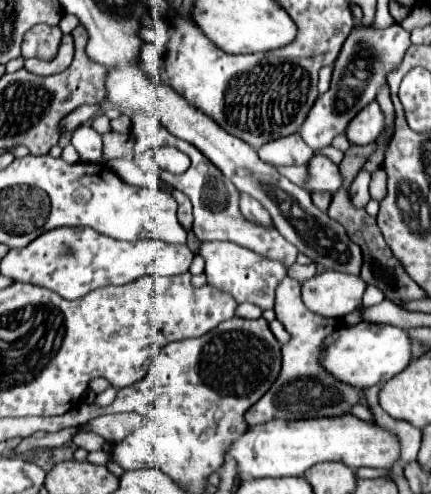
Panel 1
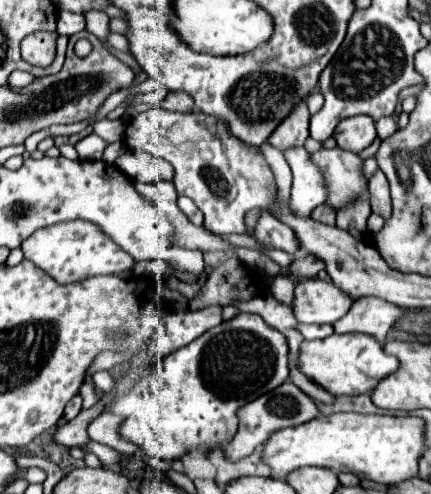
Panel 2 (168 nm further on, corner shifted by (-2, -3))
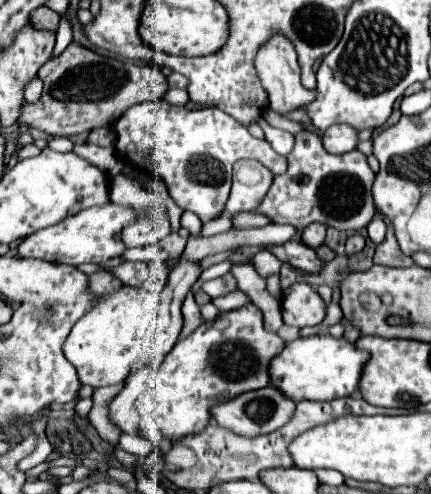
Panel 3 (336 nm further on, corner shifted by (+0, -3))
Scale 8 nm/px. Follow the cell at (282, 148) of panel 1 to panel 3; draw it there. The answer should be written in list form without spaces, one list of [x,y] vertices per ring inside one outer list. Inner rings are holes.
[[[281,32],[273,34],[267,42],[263,42],[263,46],[259,48],[259,52],[255,54],[255,70],[259,74],[261,86],[265,88],[271,108],[277,114],[285,114],[291,112],[295,108],[299,108],[301,104],[307,104],[309,100],[315,98],[315,92],[309,92],[301,86],[299,82],[299,64],[297,64],[297,52],[293,48],[293,44],[289,42],[289,38]]]

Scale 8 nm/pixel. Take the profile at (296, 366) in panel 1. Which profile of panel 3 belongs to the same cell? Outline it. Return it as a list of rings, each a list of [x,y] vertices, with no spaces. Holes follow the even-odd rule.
[[[267,386],[261,390],[253,390],[253,392],[243,392],[227,402],[211,406],[211,418],[217,424],[221,424],[223,428],[229,428],[233,432],[241,432],[245,436],[257,436],[257,434],[273,432],[275,428],[281,428],[281,424],[289,422],[293,408],[295,408],[293,400],[281,396],[281,392],[277,392],[277,388]]]

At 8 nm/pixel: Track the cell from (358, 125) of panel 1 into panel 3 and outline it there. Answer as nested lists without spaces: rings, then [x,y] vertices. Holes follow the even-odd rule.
[[[335,124],[333,128],[325,130],[321,142],[329,154],[345,154],[357,148],[357,130],[349,128],[347,124]]]

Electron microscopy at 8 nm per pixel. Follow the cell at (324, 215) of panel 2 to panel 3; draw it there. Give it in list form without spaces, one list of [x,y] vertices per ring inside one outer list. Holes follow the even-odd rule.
[[[311,224],[311,228],[303,230],[301,238],[309,248],[319,248],[325,240],[325,230],[327,230],[325,224]]]

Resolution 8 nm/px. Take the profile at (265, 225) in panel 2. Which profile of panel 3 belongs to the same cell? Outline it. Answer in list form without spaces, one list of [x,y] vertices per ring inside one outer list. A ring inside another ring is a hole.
[[[293,238],[291,242],[285,242],[281,246],[269,248],[281,262],[289,262],[295,268],[307,270],[307,272],[319,272],[323,268],[323,260],[319,260],[317,252],[309,246],[305,246],[299,238]]]

